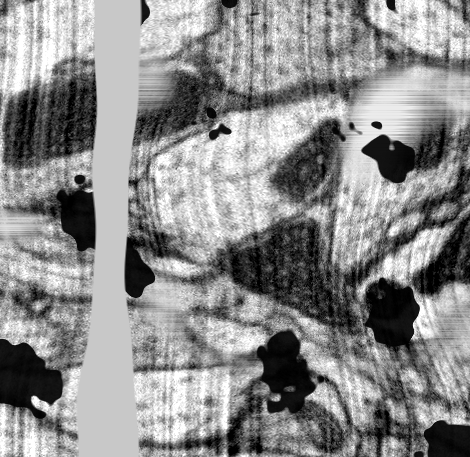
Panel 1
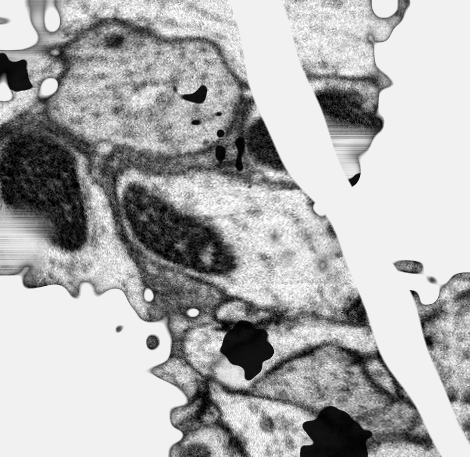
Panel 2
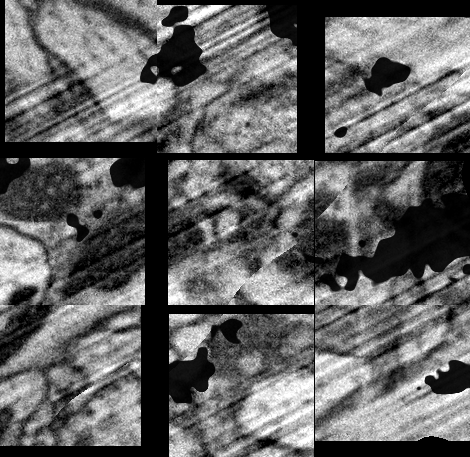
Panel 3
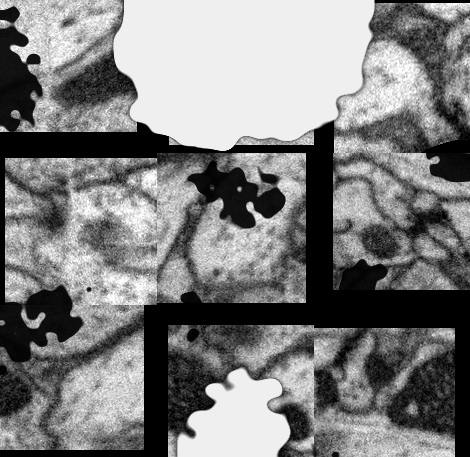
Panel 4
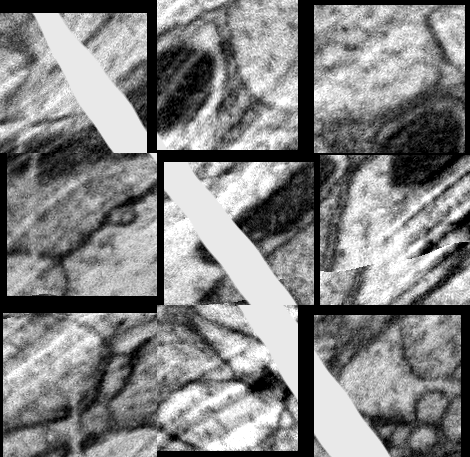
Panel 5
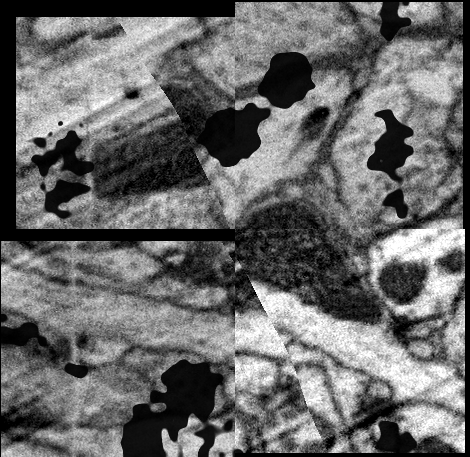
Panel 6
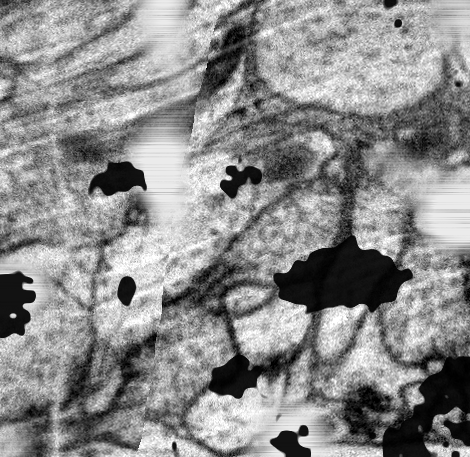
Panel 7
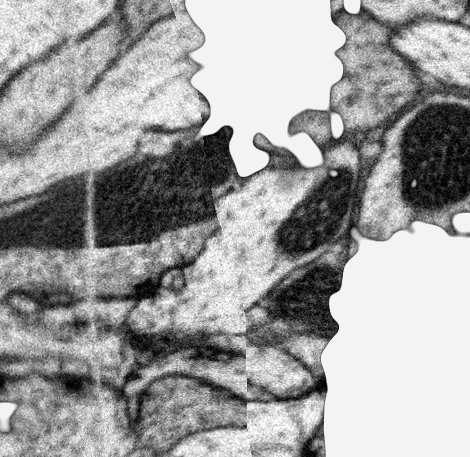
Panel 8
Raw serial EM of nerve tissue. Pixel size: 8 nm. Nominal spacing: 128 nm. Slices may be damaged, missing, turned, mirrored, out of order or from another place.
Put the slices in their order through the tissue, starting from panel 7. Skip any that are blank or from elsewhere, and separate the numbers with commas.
7, 5, 2, 8, 1, 6, 4, 3

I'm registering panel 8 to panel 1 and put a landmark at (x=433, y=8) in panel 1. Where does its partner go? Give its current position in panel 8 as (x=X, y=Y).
(x=440, y=26)

